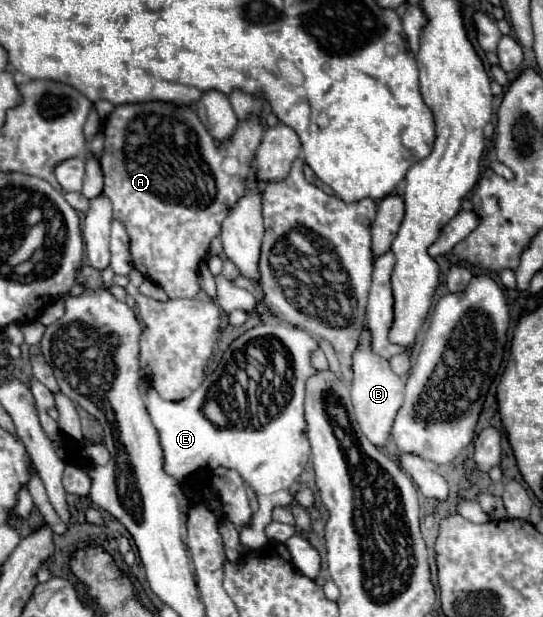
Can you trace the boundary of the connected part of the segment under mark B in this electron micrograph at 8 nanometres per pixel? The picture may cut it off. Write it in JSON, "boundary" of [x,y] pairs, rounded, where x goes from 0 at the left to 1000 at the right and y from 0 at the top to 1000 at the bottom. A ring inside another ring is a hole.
{"boundary":[[[670,535],[670,545],[663,551],[663,571],[656,571],[648,596],[652,596],[648,655],[652,655],[656,681],[659,681],[670,707],[689,723],[707,726],[715,710],[718,710],[718,697],[722,697],[729,668],[737,665],[737,658],[744,652],[744,616],[722,603],[715,583],[681,571],[681,538],[678,535]]]}

